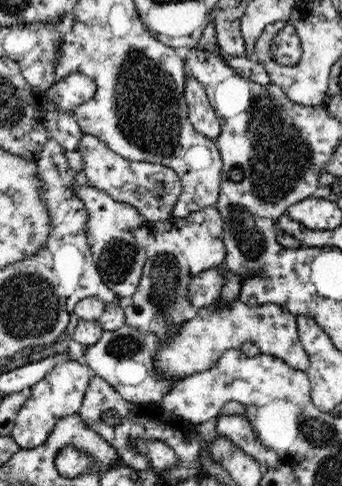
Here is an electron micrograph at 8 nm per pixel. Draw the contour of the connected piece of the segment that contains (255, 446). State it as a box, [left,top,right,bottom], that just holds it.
[216,413,282,469]

